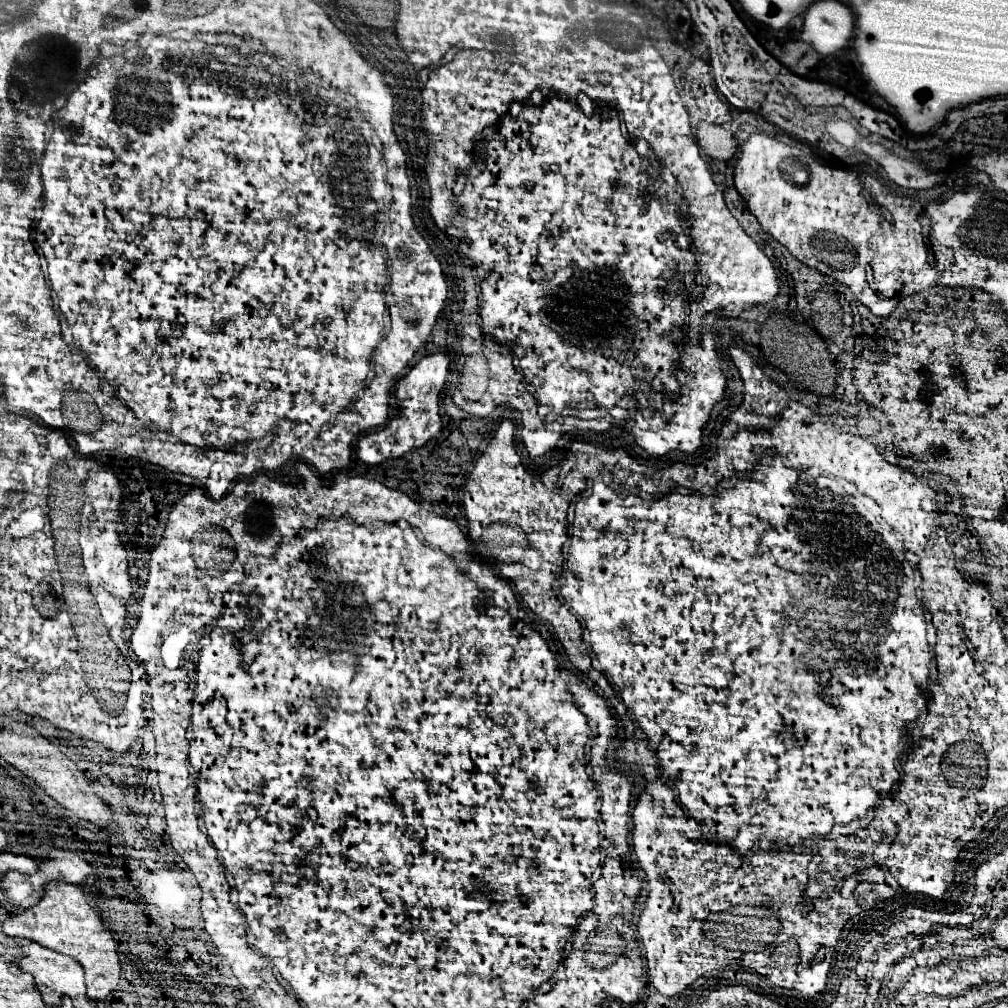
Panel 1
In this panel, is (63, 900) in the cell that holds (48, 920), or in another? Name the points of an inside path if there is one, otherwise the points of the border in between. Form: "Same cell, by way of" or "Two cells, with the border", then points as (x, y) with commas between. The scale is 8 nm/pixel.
Same cell, by way of (58, 913)

